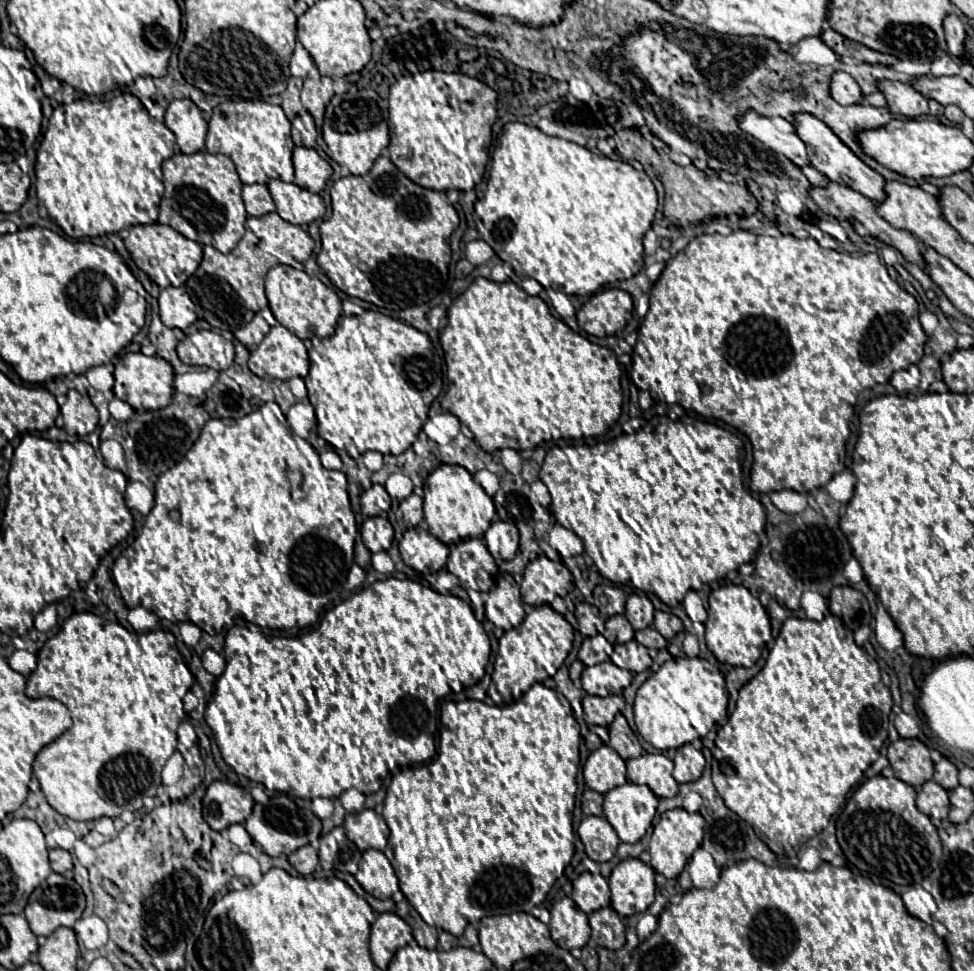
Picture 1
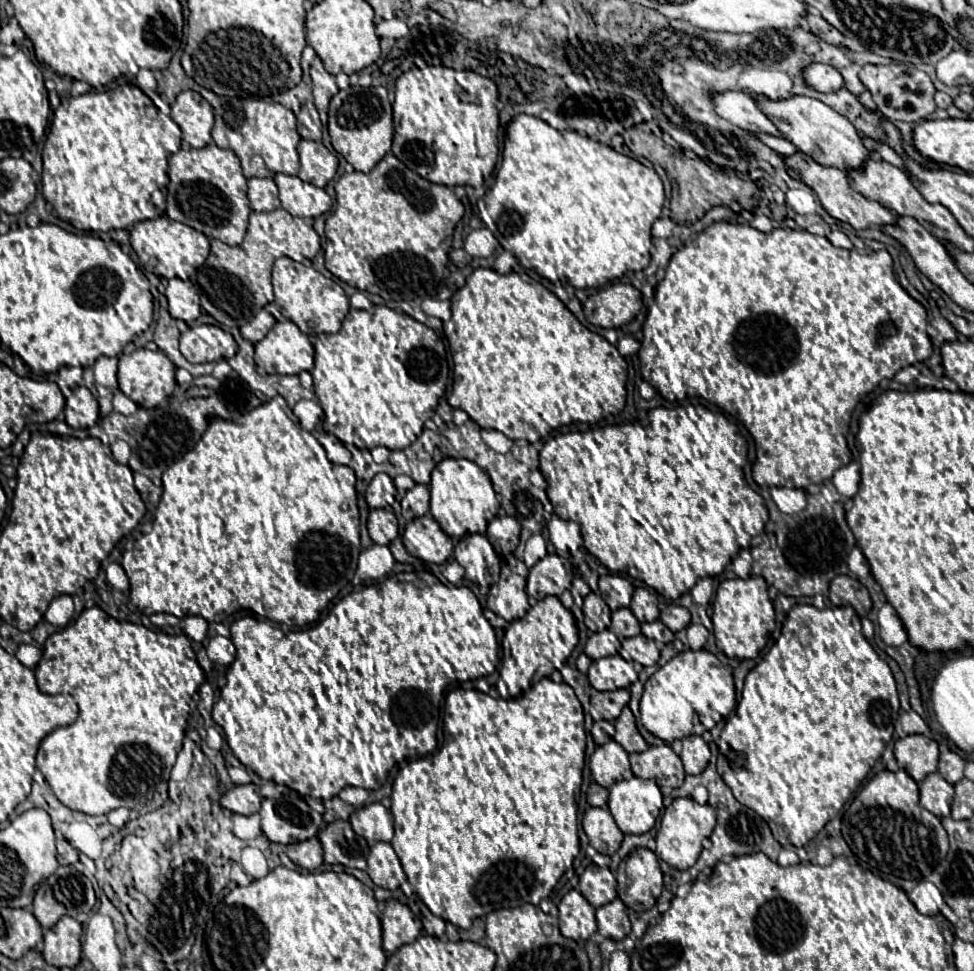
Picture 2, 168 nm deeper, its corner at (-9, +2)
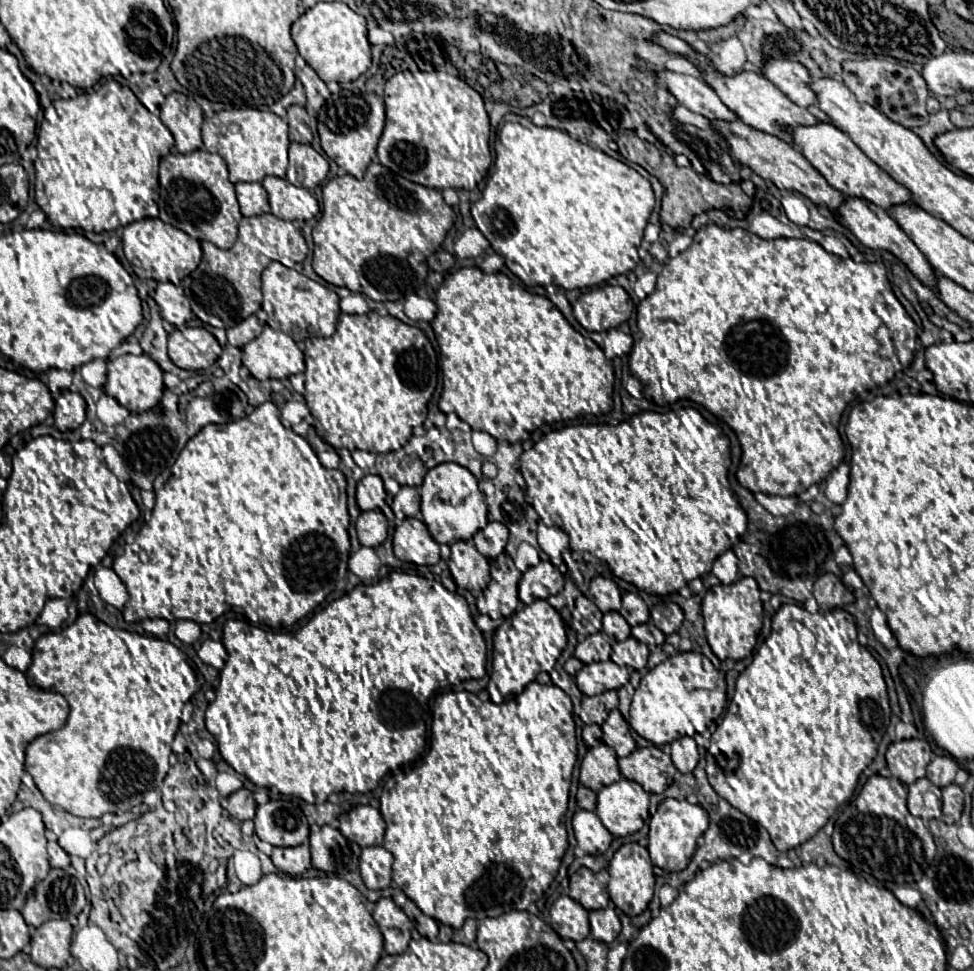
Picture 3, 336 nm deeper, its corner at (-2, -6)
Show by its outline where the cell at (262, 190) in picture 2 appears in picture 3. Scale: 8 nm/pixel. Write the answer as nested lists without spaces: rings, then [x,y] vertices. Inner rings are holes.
[[[237,183],[235,191],[237,191],[237,201],[241,205],[241,213],[245,217],[269,211],[267,191],[263,189],[261,183]]]

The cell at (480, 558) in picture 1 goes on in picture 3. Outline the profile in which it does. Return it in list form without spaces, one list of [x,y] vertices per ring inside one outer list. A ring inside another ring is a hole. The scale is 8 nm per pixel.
[[[457,541],[451,545],[451,557],[447,561],[453,581],[461,589],[481,591],[489,585],[489,561],[475,549],[471,541]]]

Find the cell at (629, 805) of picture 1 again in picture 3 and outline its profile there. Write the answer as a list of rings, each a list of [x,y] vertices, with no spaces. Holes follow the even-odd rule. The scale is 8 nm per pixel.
[[[619,779],[597,793],[595,813],[615,837],[625,837],[643,827],[649,815],[649,795],[639,783]]]

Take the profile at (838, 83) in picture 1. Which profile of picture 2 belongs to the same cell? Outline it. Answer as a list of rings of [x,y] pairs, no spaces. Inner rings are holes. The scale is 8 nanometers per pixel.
[[[812,63],[804,69],[804,81],[820,93],[836,93],[844,87],[844,77],[838,69],[822,63]]]

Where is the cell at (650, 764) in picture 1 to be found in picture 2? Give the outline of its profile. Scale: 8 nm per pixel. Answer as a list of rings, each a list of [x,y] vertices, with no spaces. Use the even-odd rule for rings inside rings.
[[[650,747],[642,753],[630,755],[632,771],[640,779],[654,779],[658,785],[668,785],[678,789],[684,783],[684,769],[682,759],[668,747]]]

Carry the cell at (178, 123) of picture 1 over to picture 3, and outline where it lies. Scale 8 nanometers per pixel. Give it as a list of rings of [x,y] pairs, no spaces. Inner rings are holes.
[[[183,93],[167,95],[161,107],[161,121],[173,133],[177,151],[189,153],[203,147],[201,141],[203,111],[191,97]]]

